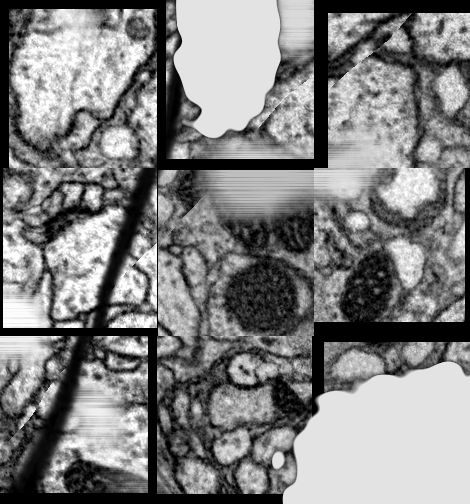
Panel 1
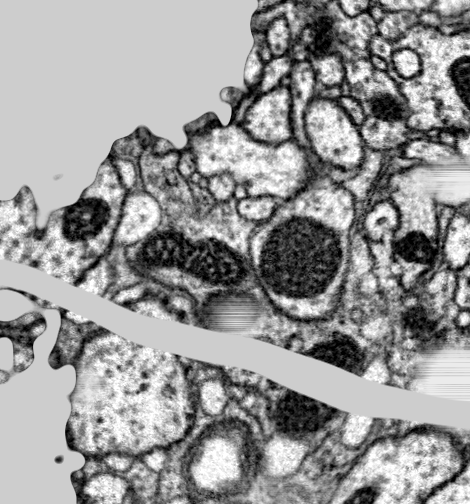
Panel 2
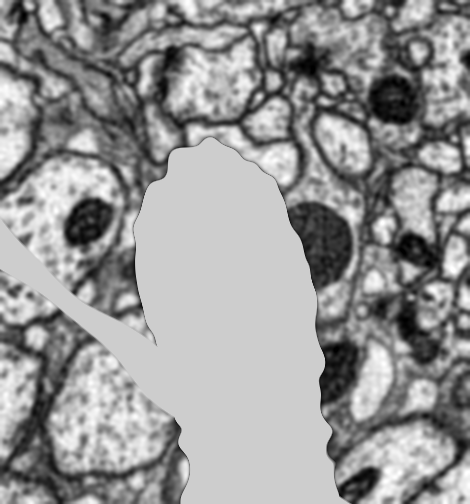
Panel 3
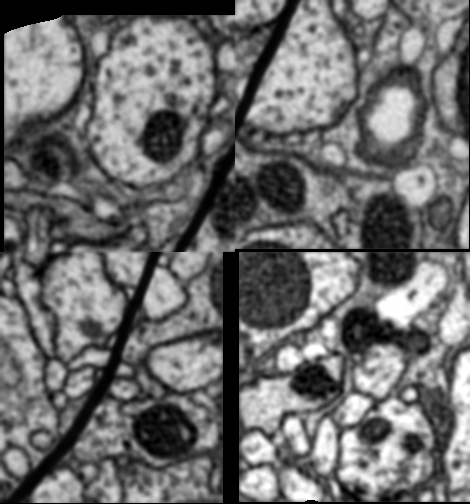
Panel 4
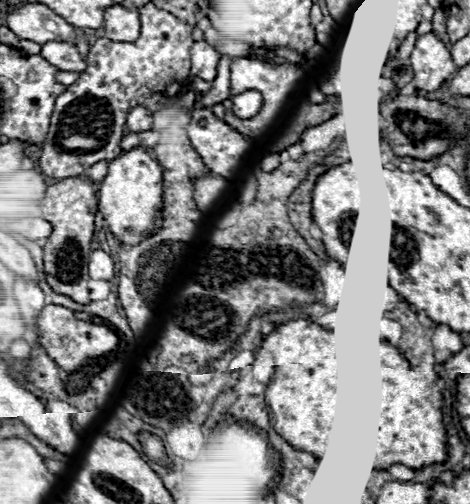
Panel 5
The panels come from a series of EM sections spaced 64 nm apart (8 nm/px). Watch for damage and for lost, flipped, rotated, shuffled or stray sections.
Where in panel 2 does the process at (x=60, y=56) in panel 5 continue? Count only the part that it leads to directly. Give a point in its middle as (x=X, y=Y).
(x=394, y=24)

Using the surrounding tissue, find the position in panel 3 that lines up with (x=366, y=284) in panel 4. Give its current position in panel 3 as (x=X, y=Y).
(x=344, y=336)

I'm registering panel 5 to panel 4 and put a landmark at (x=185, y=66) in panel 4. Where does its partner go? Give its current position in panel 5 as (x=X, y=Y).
(x=451, y=294)

